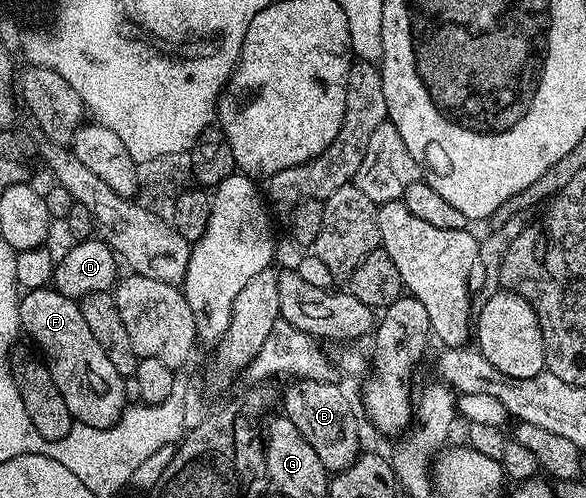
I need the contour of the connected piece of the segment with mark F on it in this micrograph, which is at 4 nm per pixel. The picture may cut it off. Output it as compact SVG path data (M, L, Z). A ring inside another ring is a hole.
M53 287L28 290L20 296L19 324L24 334L39 345L40 354L72 420L94 430L105 430L115 425L127 406L127 381L94 338L78 302L61 295Z

